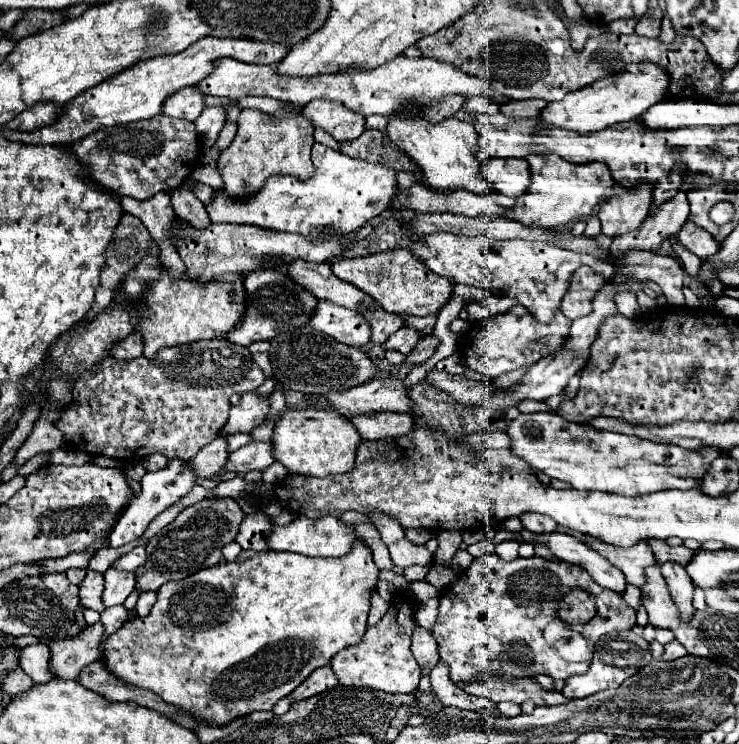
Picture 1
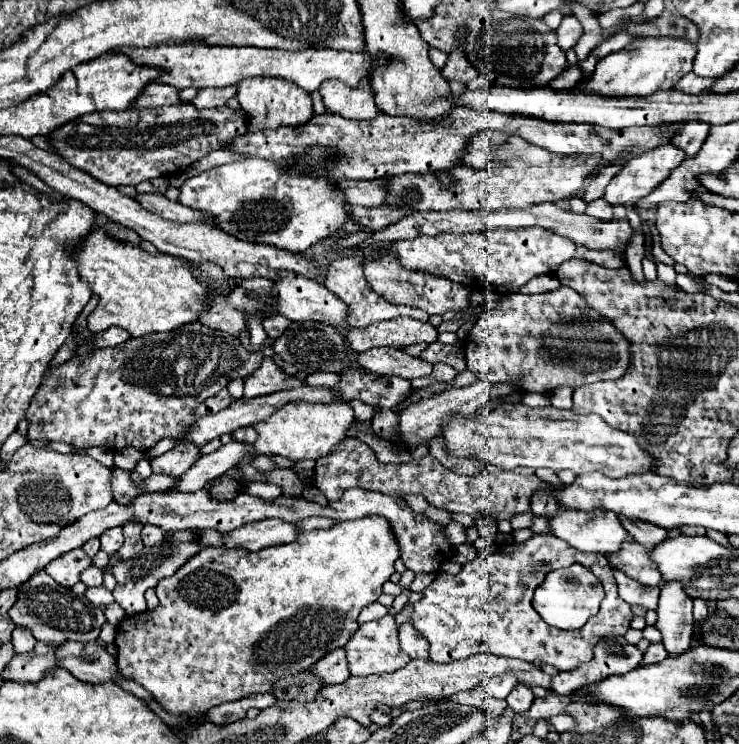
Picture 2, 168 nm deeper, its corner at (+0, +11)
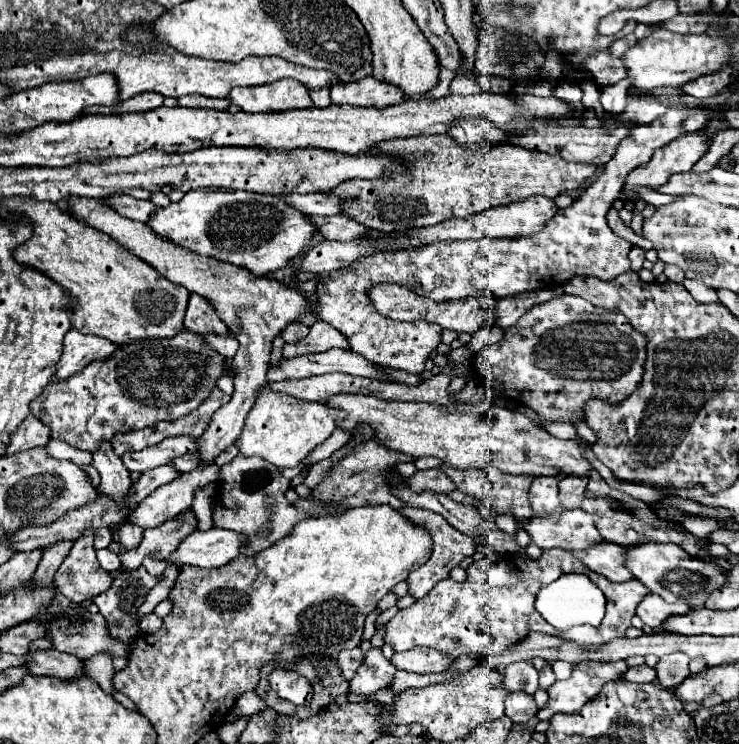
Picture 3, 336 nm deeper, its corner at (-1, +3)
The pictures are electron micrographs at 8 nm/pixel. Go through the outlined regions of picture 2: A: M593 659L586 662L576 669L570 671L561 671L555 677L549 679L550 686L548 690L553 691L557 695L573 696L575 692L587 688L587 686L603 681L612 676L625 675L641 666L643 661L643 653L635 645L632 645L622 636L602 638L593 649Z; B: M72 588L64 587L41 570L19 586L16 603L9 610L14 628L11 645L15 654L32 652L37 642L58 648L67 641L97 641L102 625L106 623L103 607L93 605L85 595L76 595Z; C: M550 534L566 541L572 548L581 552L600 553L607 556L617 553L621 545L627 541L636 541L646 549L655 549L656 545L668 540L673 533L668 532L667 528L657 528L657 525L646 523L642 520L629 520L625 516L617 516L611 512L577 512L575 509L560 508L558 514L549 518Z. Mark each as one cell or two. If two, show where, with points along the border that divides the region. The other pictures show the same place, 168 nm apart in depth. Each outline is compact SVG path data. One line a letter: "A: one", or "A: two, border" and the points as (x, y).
A: one
B: two, border (17, 626), (26, 628), (36, 642)
C: two, border (619, 516), (618, 519), (621, 525), (632, 539)

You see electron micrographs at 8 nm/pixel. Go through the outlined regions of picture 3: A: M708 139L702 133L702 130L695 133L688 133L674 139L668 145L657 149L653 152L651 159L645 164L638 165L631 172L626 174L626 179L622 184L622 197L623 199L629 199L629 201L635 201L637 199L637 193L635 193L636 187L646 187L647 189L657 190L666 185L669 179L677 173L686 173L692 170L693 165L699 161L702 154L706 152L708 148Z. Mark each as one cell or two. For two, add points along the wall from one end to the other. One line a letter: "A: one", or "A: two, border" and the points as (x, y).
A: one

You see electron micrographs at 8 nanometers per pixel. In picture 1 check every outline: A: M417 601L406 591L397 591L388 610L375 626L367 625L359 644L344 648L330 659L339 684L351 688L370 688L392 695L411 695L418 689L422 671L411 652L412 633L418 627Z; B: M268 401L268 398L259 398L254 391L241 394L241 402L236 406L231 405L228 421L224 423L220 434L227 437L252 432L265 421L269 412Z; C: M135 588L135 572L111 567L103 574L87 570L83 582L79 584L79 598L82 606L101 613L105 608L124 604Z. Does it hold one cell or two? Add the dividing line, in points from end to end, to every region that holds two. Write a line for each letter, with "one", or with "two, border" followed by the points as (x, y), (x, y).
A: one
B: one
C: two, border (103, 574), (100, 598), (105, 607)

